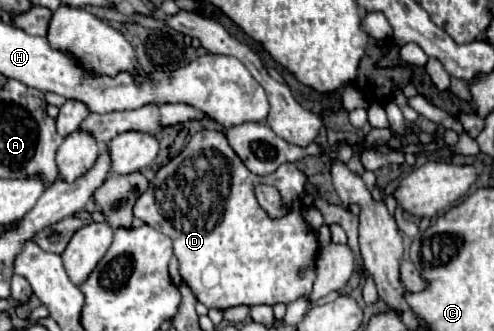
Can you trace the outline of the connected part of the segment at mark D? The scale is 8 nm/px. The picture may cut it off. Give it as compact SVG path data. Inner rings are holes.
M200 130L174 160L158 170L158 174L150 182L150 188L136 200L134 216L140 218L144 224L156 228L158 232L164 232L174 242L180 276L188 284L196 300L202 302L206 308L226 310L240 304L290 304L300 296L310 296L312 284L316 280L314 262L318 256L318 236L316 230L312 230L300 214L300 194L304 190L304 184L306 174L296 164L282 164L270 176L252 174L230 148L224 132ZM258 184L270 184L278 188L282 204L286 208L284 216L270 218L260 208L260 204L256 204L254 186Z

